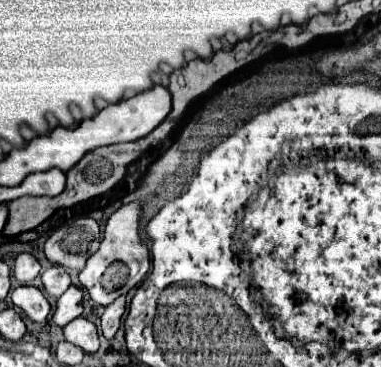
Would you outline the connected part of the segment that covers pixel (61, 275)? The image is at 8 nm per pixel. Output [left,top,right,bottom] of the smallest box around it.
[41,266,71,298]

